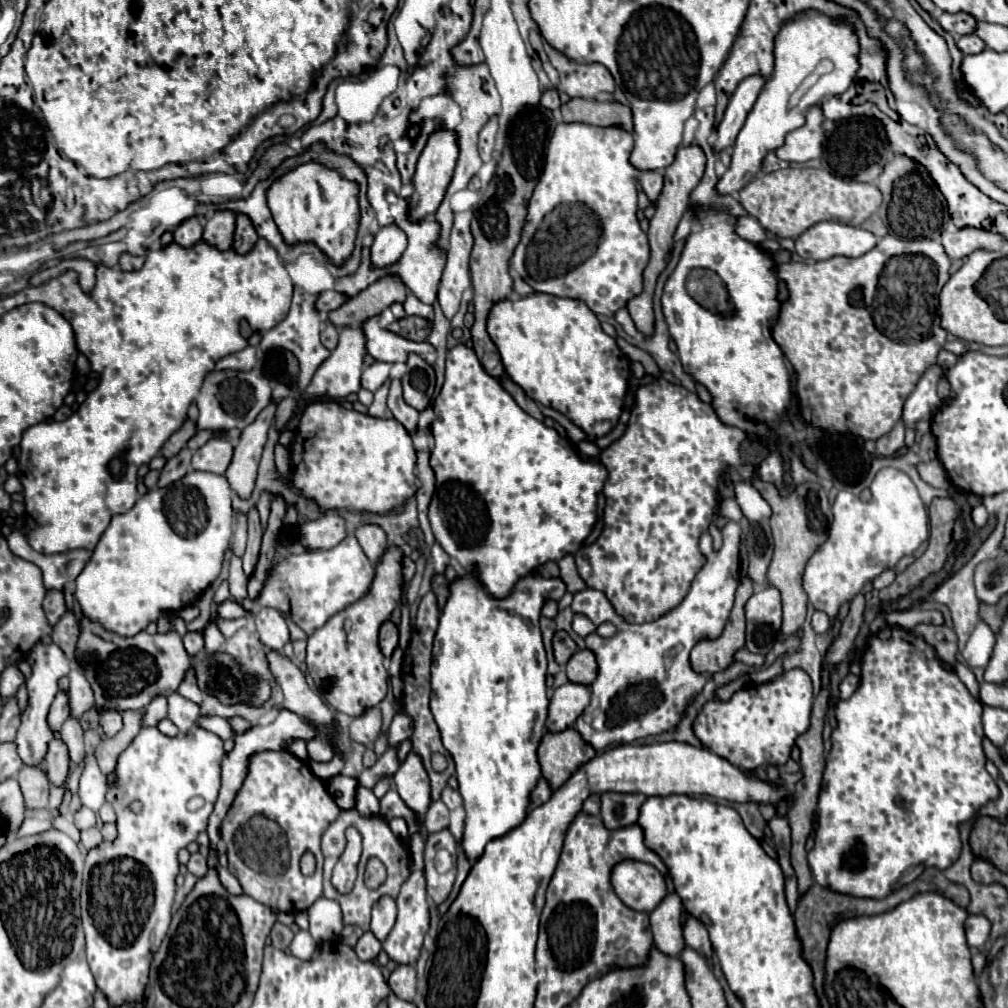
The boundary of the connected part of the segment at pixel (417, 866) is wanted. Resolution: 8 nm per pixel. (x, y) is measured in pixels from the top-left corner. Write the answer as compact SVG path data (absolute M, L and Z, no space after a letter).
M415 832L409 840L409 854L411 854L411 870L407 880L401 886L401 892L397 896L397 922L389 936L383 942L383 950L389 954L391 960L397 964L415 964L423 946L423 936L429 930L429 910L427 910L427 894L425 894L425 876L423 876L423 850L425 840L419 832Z

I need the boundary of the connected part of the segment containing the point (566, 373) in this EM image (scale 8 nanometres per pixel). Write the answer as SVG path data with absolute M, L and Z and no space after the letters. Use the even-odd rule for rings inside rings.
M533 294L515 302L501 300L489 314L487 330L491 340L499 348L509 378L519 384L535 402L551 406L553 410L565 414L575 426L585 432L587 442L595 442L597 438L609 434L619 422L619 416L623 412L623 398L631 378L629 360L619 350L617 342L601 330L597 316L587 308L587 304L583 304L581 300L557 298L549 294Z

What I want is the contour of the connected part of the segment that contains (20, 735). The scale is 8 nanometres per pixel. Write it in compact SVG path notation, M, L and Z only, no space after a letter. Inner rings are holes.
M37 644L31 652L31 656L35 658L35 666L33 666L33 672L31 676L27 678L27 692L29 692L29 706L27 710L23 712L21 716L21 726L17 730L17 738L15 738L15 746L17 746L17 754L21 758L21 762L25 766L41 766L43 764L43 758L47 754L47 748L49 748L49 742L53 738L53 732L47 724L47 712L49 712L49 706L59 690L57 682L61 676L67 676L69 670L71 670L71 662L65 658L65 654L55 646L43 646L43 644Z

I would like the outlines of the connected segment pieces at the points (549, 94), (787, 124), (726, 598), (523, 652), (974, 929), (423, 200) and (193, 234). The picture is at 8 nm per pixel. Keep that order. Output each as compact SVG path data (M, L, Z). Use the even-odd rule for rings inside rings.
M547 90L547 92L543 92L543 96L541 96L541 106L547 108L547 110L557 110L557 108L561 106L561 100L559 100L557 90Z
M807 10L807 12L799 14L799 16L795 16L791 22L787 22L787 24L781 28L781 32L779 32L779 36L777 36L777 40L775 40L775 72L773 72L773 78L767 80L767 84L765 84L765 88L761 90L761 94L759 94L753 110L749 112L749 116L747 116L747 120L745 120L739 136L737 136L737 142L735 142L735 146L733 146L731 166L729 166L729 170L719 178L715 190L717 190L719 194L739 192L739 190L747 184L747 180L751 180L755 174L761 172L761 160L763 160L763 156L765 156L769 150L779 148L779 144L783 144L785 136L787 136L791 130L795 130L795 128L799 128L799 126L805 124L803 112L805 112L809 106L819 104L825 96L837 96L839 92L845 92L845 90L851 86L851 82L855 80L855 72L857 72L857 68L859 68L857 54L859 54L859 44L857 44L857 36L855 36L851 24L835 24L831 18L827 18L827 16L823 16L823 14L815 12L815 10ZM823 60L829 60L829 62L833 64L833 68L831 68L831 72L819 74L819 72L817 72L817 66L819 66ZM815 72L817 72L817 78L815 78L813 86L801 96L801 100L799 100L795 106L789 106L789 100L791 100L793 92L795 92L809 76L813 76Z
M727 522L721 528L721 534L721 550L707 556L707 564L697 572L685 600L655 622L627 624L611 608L607 596L593 588L585 588L573 596L573 612L583 612L595 626L611 622L617 628L611 638L599 634L589 634L585 638L587 648L597 658L599 674L591 684L591 704L577 718L575 730L595 750L605 750L671 730L685 716L691 698L703 690L707 676L691 672L689 652L703 638L715 640L721 636L739 586L741 526L737 522Z
M473 572L457 576L449 584L449 598L443 606L433 642L431 712L439 726L443 746L455 760L459 792L467 812L463 850L471 860L477 860L483 854L489 840L507 834L525 820L529 812L527 796L531 794L535 780L541 776L537 746L545 734L549 700L545 686L547 658L541 640L539 616L545 596L553 594L565 594L563 582L559 578L547 580L539 574L519 578L513 592L505 598L493 598L485 588L481 588Z
M971 914L965 922L967 944L975 950L985 950L985 944L989 940L989 930L991 930L991 922L985 916Z
M437 130L435 134L431 134L431 138L417 162L417 172L413 176L415 192L409 198L409 212L407 212L407 218L411 222L419 222L419 220L425 220L435 214L435 210L439 208L439 204L445 196L447 184L451 182L451 172L455 170L457 154L459 154L459 148L455 148L455 132Z
M189 218L185 220L175 232L173 232L173 240L175 244L179 244L181 248L191 248L195 246L199 240L201 240L201 234L203 234L203 228L201 228L201 222L199 218Z

